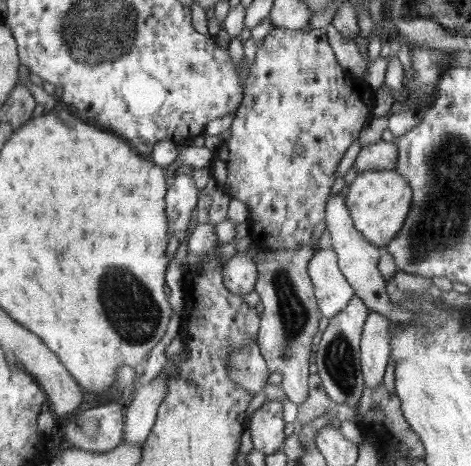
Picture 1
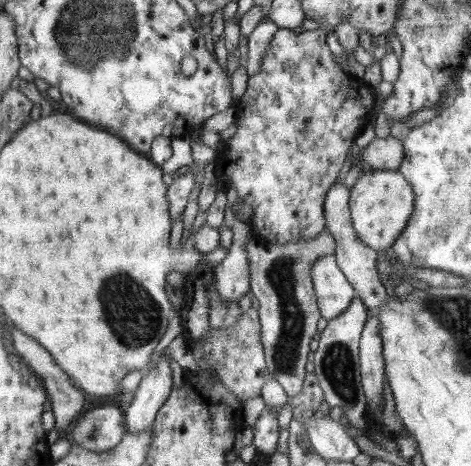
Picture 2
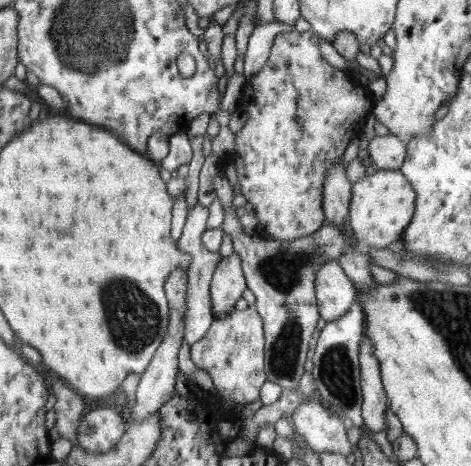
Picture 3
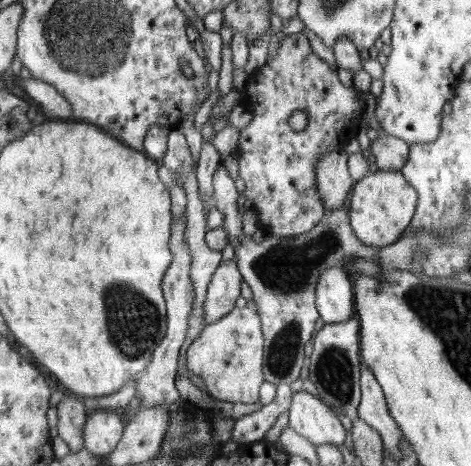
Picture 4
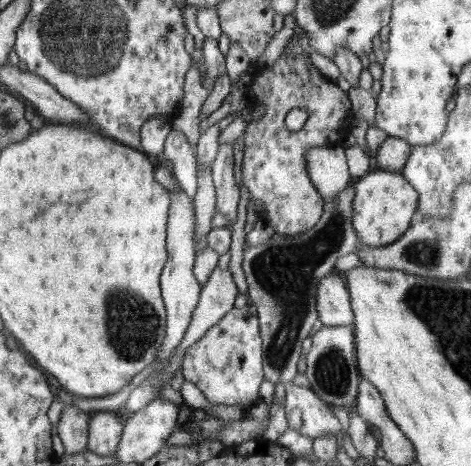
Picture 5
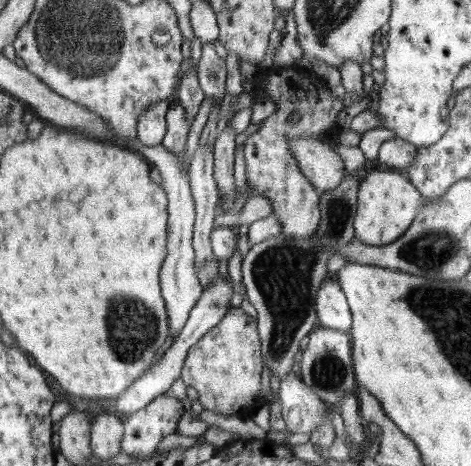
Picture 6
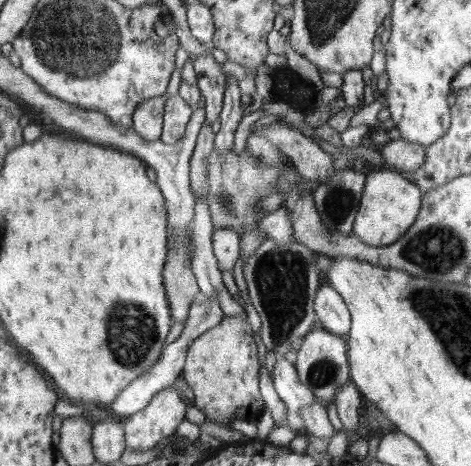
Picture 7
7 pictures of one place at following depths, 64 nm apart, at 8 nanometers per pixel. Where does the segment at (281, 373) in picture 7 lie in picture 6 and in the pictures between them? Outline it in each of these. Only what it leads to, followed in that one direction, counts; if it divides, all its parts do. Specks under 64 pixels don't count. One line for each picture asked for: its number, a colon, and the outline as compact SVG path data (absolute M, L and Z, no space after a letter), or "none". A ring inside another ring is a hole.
6: M291 370L277 378L279 378L277 394L281 402L281 418L285 422L285 428L291 434L297 432L311 434L317 422L321 422L321 416L329 414L329 408Z

